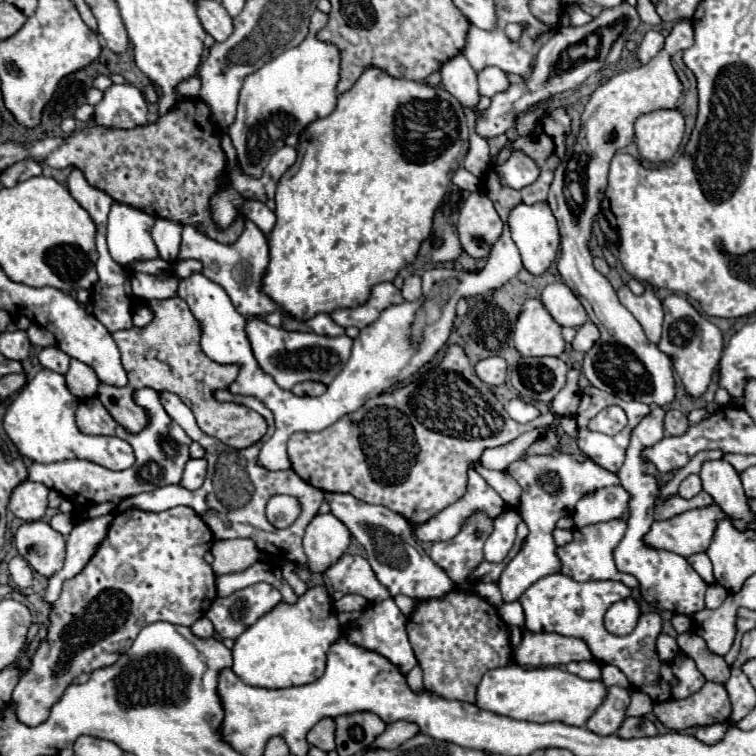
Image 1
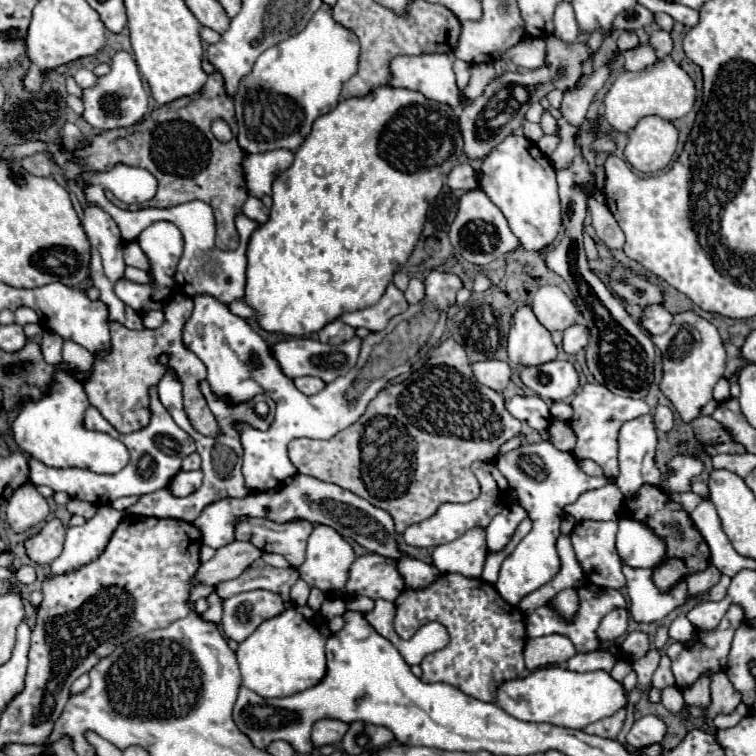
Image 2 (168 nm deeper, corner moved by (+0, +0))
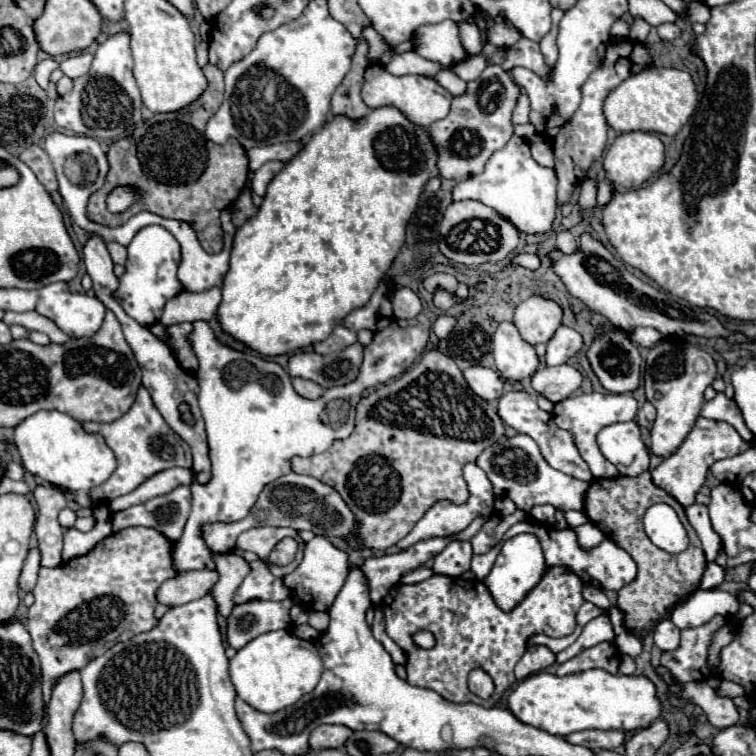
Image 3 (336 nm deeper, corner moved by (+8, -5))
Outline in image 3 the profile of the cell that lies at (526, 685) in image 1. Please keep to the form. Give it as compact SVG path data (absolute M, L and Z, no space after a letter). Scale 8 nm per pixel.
M590 669L586 673L576 675L552 675L552 673L534 673L526 677L508 697L510 711L522 721L532 727L538 727L542 731L548 731L552 735L566 737L574 731L584 729L620 729L620 731L638 731L650 727L662 711L662 705L656 697L654 683L644 675L612 675L604 669Z

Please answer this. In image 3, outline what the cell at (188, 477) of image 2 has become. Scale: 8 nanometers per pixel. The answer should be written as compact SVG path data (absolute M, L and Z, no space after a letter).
M176 487L174 491L154 497L142 505L132 505L130 509L122 509L118 513L112 513L112 531L122 531L130 525L142 525L142 527L152 527L156 531L160 531L168 541L176 543L184 531L188 513L190 513L190 505L192 505L192 493L190 487Z

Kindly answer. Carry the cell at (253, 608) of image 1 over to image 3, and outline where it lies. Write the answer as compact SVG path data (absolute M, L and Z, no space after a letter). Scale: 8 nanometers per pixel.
M292 599L284 601L248 601L236 605L228 617L228 643L236 651L250 643L254 637L276 631L290 629L290 607Z

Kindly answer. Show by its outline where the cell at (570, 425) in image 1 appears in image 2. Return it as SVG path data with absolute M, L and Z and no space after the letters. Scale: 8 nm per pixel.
M552 404L552 406L550 406L550 414L552 414L552 418L556 418L556 420L568 422L570 416L572 416L572 408L570 408L570 404Z

